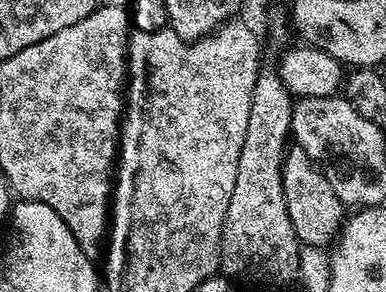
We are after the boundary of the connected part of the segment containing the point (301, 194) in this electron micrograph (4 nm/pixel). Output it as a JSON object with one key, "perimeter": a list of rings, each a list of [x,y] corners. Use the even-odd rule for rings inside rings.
{"perimeter":[[[288,147],[287,154],[283,157],[283,185],[285,206],[289,210],[289,220],[293,222],[293,230],[300,245],[326,249],[338,237],[345,223],[345,205],[341,198],[337,198],[333,186],[329,186],[318,164],[309,158],[303,148]]]}

